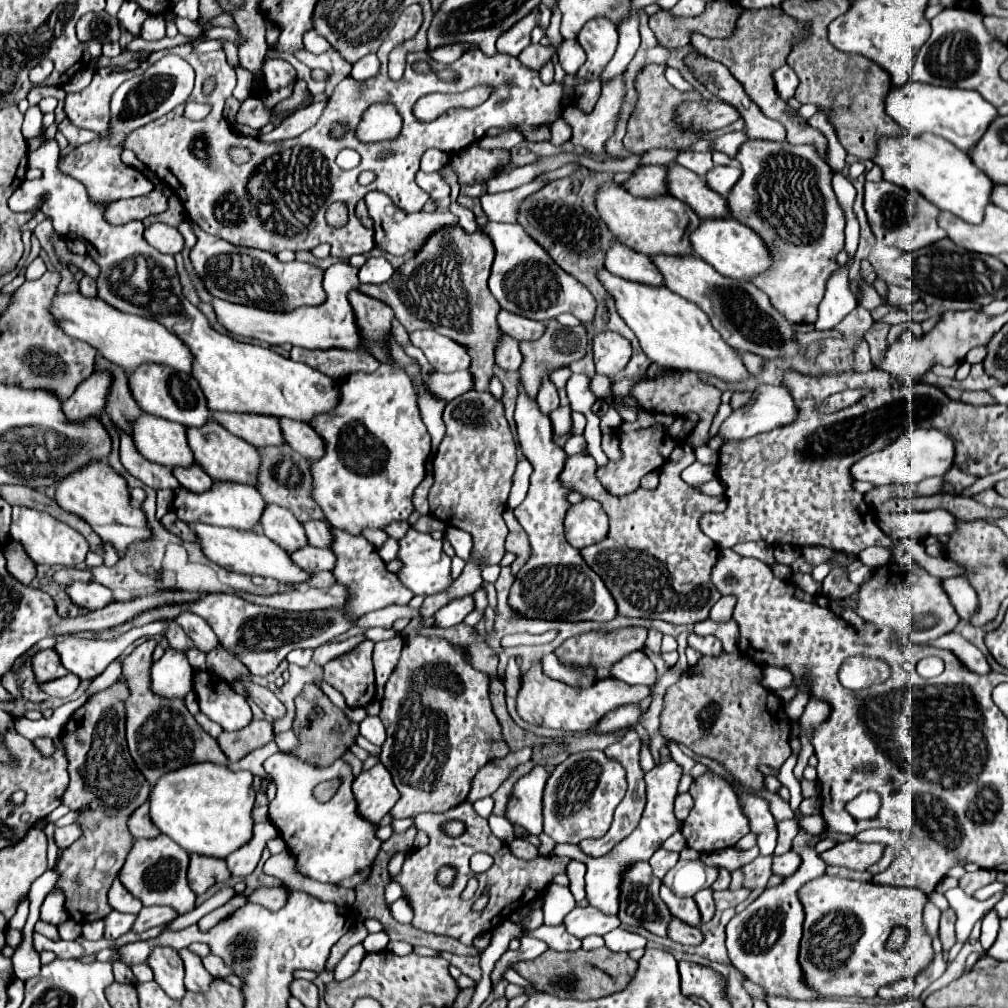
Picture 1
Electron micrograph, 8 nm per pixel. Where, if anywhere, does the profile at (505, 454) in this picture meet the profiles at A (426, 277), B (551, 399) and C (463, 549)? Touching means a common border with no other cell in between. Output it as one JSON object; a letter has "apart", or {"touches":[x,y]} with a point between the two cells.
{"A":{"touches":[478,391]},"B":"apart","C":{"touches":[469,533]}}

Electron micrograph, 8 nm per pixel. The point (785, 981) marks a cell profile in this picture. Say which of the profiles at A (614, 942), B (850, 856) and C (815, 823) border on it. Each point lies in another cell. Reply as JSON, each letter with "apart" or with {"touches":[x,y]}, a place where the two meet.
{"A":"apart","B":{"touches":[823,859]},"C":{"touches":[806,830]}}

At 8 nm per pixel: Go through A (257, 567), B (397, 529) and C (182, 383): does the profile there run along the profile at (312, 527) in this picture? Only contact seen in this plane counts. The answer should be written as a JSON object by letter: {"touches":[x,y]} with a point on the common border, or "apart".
{"A":"apart","B":"apart","C":"apart"}

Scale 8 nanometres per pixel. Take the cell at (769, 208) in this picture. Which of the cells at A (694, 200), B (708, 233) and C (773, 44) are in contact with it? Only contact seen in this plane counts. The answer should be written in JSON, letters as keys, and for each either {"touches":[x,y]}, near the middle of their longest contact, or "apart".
{"A":{"touches":[726,206]},"B":{"touches":[762,244]},"C":{"touches":[807,143]}}

